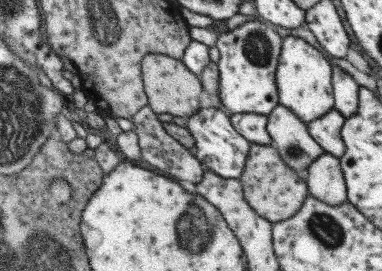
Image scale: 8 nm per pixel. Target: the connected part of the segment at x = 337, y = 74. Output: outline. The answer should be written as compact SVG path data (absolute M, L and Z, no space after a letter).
M333 66L331 72L332 96L335 108L343 117L349 117L358 104L357 83L341 68Z

